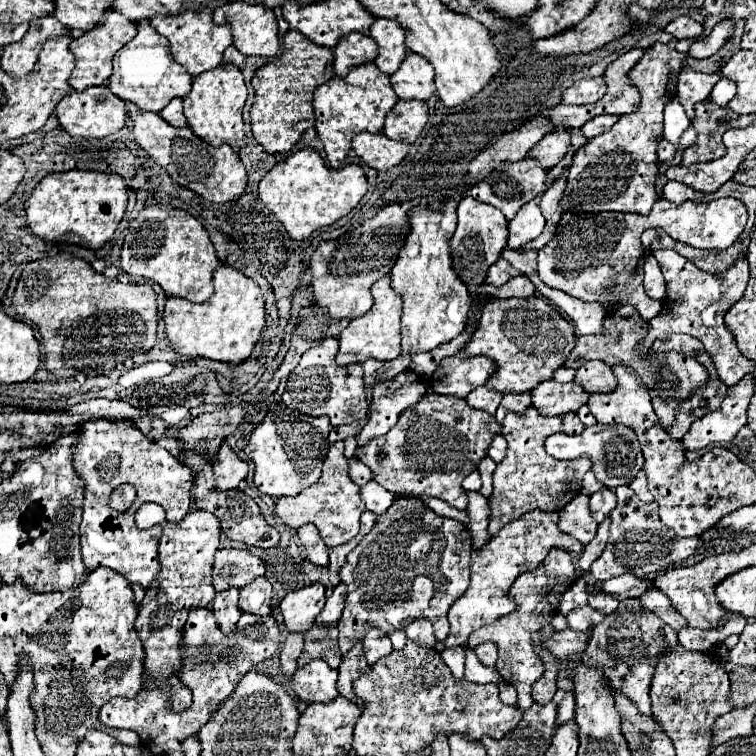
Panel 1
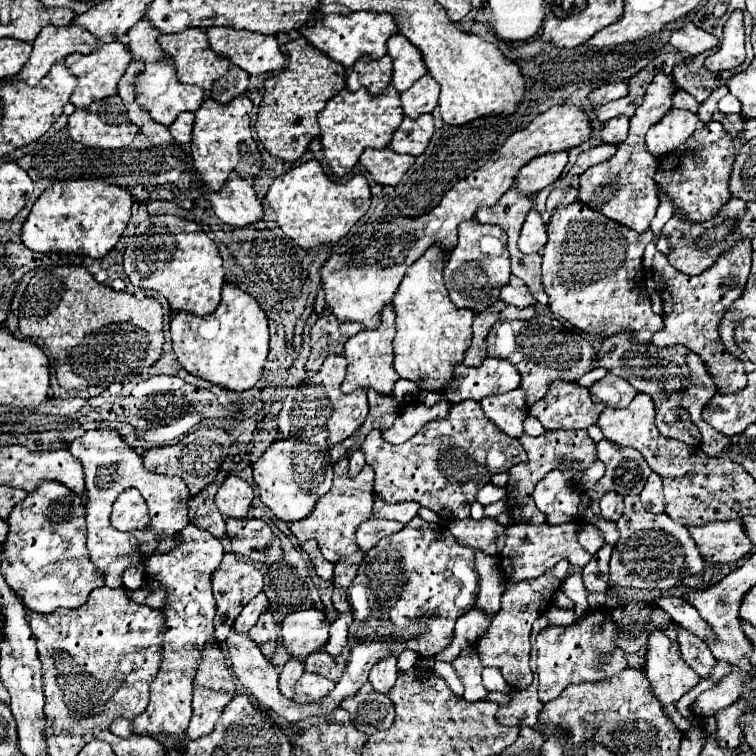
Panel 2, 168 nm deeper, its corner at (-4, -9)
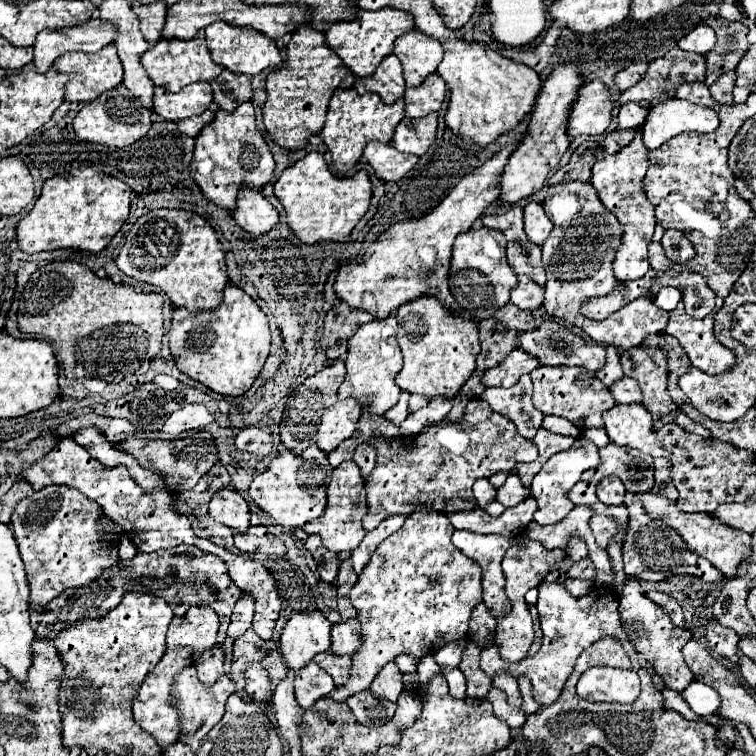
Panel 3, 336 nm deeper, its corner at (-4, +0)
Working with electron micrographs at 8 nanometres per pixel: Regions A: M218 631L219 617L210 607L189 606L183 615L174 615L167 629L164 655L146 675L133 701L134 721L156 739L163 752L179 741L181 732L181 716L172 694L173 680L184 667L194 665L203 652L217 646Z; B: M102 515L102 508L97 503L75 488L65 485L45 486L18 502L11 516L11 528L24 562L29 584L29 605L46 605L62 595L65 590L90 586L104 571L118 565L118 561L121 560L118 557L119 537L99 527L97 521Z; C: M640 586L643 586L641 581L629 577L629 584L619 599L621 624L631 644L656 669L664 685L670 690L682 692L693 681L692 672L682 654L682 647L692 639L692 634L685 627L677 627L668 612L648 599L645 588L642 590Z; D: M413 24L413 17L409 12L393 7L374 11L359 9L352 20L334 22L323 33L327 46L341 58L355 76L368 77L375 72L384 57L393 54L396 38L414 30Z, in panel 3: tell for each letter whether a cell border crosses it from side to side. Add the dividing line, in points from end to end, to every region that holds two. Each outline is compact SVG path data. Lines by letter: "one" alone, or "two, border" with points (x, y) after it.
A: one
B: one
C: one
D: one

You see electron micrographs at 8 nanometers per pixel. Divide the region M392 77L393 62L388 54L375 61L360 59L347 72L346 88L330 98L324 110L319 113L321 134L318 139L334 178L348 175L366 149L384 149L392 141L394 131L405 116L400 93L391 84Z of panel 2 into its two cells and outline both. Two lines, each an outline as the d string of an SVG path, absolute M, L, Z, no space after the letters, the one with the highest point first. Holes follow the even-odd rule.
M388 54L375 61L363 58L347 72L346 88L351 92L364 88L370 95L379 95L391 85L392 77L393 62Z
M391 84L383 93L370 95L368 90L361 88L351 92L348 88L328 100L324 110L319 113L318 124L325 159L330 165L334 178L348 175L359 163L362 152L368 148L384 149L392 141L393 133L404 119L400 93Z

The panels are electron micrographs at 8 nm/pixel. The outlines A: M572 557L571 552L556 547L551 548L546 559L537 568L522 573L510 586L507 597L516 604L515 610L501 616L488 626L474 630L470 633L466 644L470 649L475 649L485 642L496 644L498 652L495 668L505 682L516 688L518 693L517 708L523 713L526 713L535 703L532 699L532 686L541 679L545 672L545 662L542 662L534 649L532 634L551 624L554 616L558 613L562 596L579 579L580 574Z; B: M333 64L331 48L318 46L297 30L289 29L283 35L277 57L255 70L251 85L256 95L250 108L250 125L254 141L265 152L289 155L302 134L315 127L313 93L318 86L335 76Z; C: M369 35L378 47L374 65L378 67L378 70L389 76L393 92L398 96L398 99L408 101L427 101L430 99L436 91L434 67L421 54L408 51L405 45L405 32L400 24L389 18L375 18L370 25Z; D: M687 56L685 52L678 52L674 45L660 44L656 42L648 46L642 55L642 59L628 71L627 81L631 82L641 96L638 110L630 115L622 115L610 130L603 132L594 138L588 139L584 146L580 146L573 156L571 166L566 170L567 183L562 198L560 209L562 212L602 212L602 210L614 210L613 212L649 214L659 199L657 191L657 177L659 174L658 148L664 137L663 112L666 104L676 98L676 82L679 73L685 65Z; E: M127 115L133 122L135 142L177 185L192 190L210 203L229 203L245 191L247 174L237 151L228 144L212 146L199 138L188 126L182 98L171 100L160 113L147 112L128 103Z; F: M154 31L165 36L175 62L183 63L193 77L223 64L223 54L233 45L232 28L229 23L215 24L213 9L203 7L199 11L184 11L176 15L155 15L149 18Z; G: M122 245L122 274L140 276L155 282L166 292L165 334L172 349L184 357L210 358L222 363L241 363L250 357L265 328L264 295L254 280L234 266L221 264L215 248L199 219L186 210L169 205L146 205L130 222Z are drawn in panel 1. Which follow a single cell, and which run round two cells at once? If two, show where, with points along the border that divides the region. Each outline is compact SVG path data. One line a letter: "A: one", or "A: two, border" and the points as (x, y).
A: one
B: one
C: two, border (409, 51), (399, 64), (389, 76)
D: one
E: two, border (159, 115), (174, 126), (187, 125)
F: one
G: two, border (221, 264), (212, 275), (213, 291), (203, 301), (196, 302), (178, 295), (167, 296)

